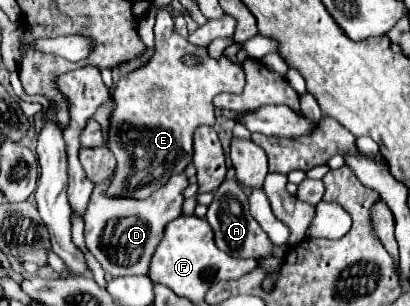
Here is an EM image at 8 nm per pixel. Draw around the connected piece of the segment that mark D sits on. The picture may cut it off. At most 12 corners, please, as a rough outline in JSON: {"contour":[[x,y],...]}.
{"contour":[[185,174],[145,200],[105,198],[85,212],[91,254],[113,276],[149,272],[165,224],[181,216]]}

